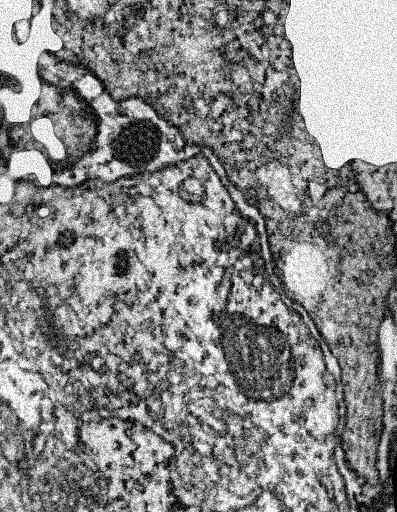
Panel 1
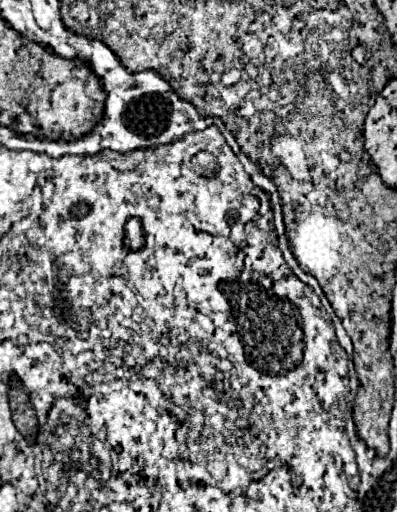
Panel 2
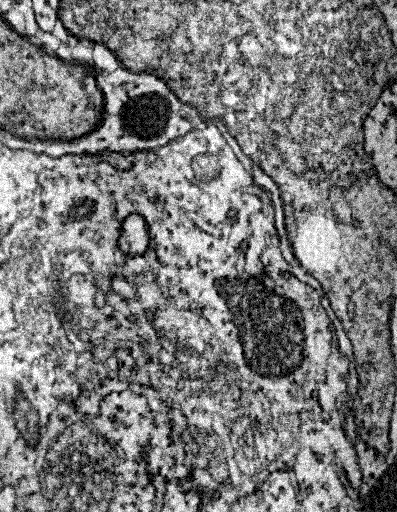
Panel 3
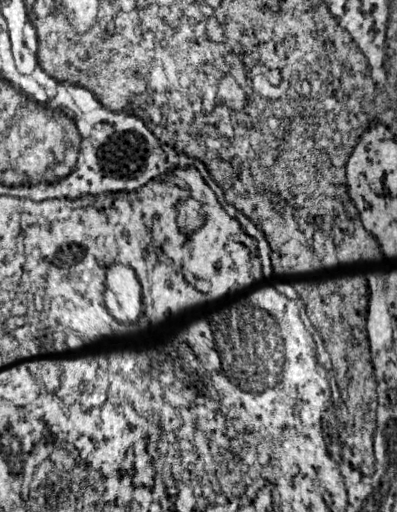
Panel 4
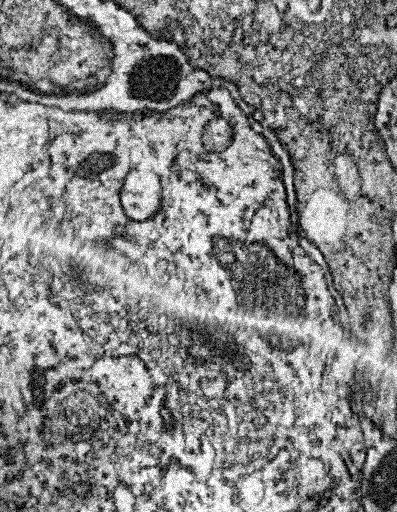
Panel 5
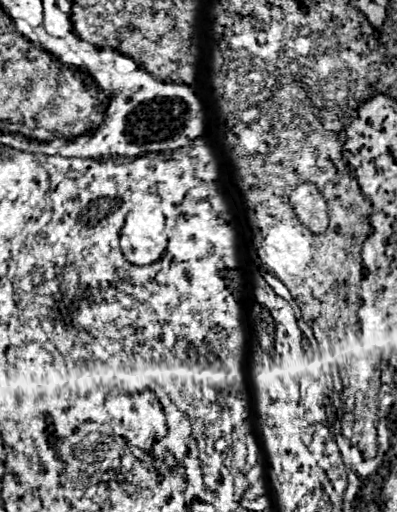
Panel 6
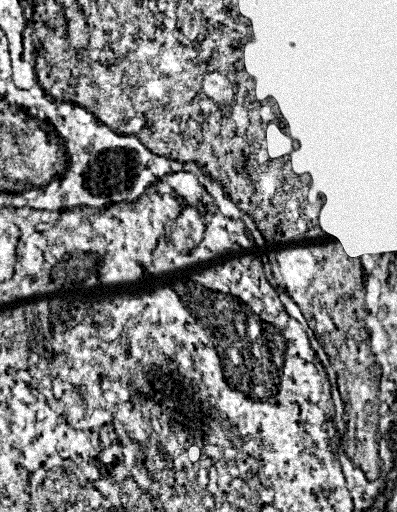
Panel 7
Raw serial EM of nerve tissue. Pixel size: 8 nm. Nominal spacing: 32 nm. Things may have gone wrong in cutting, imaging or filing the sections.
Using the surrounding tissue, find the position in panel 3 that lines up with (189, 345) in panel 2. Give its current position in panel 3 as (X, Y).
(189, 345)

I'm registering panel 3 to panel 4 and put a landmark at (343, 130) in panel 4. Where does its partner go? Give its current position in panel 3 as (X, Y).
(362, 90)

